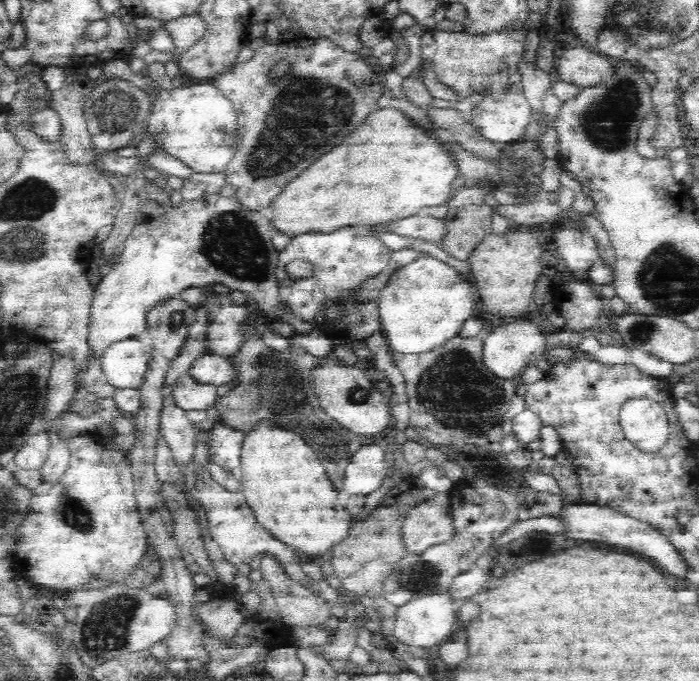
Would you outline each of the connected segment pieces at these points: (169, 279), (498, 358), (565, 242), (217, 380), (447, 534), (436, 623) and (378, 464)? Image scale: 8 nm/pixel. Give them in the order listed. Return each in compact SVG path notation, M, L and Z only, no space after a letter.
M218 193L205 198L185 200L178 209L168 210L159 218L140 222L125 241L120 256L111 264L112 270L95 286L86 334L91 358L99 359L114 342L137 339L147 328L146 318L150 310L161 302L180 297L181 292L187 288L200 289L204 285L214 286L218 283L228 286L232 291L239 290L251 296L268 320L275 321L281 317L294 326L296 334L310 334L317 323L300 322L294 313L290 316L283 315L280 308L279 286L276 279L279 253L274 250L273 235L268 218L260 216L259 212L242 209L238 200L223 197Z
M514 322L508 326L498 326L491 330L490 334L483 335L484 344L482 350L482 360L484 366L494 376L498 378L514 378L520 372L524 372L526 367L533 364L546 350L546 335L540 328L532 326L530 322Z
M561 226L552 229L554 255L564 260L566 267L574 274L584 273L599 258L598 246L586 230Z
M207 352L194 360L189 375L198 384L220 386L233 379L231 359Z
M435 493L407 510L401 537L408 553L422 554L429 546L445 543L453 535L448 506L446 493Z
M448 592L428 593L414 598L412 602L407 602L404 606L397 607L393 636L398 642L422 654L425 648L432 648L436 644L441 645L448 641L458 626L458 620L454 600Z
M372 443L361 446L346 465L343 488L348 494L364 497L380 488L389 468L385 450L380 445Z

